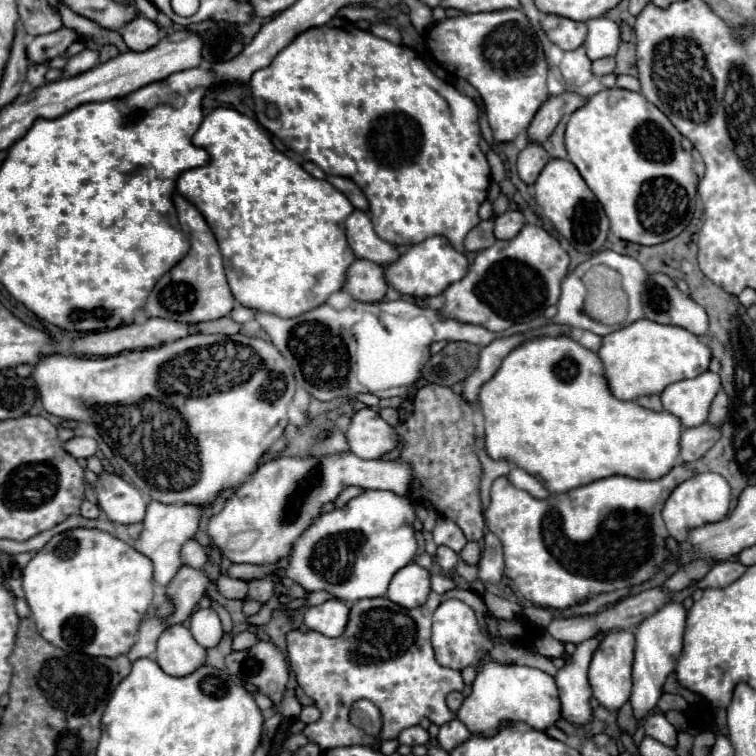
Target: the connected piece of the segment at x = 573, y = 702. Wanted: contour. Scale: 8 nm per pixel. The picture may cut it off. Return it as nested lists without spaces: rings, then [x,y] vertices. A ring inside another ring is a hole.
[[[598,633],[592,639],[576,645],[576,651],[570,661],[566,661],[566,665],[556,673],[556,685],[562,701],[562,717],[572,723],[582,725],[592,719],[592,689],[588,685],[588,665],[602,637],[604,633]]]

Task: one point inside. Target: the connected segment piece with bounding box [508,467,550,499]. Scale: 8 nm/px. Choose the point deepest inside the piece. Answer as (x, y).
(519, 477)

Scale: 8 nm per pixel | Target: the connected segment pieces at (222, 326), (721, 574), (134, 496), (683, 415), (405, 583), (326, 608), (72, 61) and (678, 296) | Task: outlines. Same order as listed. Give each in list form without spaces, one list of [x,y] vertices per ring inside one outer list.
[[[220,317],[216,321],[208,321],[208,323],[200,323],[196,325],[198,333],[224,333],[224,335],[234,335],[240,331],[240,323],[236,323],[232,317]]]
[[[722,561],[722,563],[716,563],[712,567],[712,571],[698,583],[698,587],[700,589],[726,587],[728,583],[734,583],[738,577],[742,577],[744,571],[746,571],[746,565],[742,565],[738,561]]]
[[[102,473],[94,489],[98,505],[110,521],[126,525],[140,523],[140,519],[144,519],[148,499],[122,477],[114,473]]]
[[[704,371],[694,379],[668,385],[662,391],[664,409],[680,417],[684,427],[698,427],[708,419],[710,403],[720,389],[720,375]]]
[[[410,563],[392,577],[386,597],[396,605],[412,609],[424,605],[428,593],[430,593],[430,573],[424,567]]]
[[[330,599],[322,605],[310,607],[304,617],[304,625],[308,629],[320,631],[322,635],[340,637],[346,629],[348,613],[350,613],[350,609],[346,603],[342,603],[340,599]]]
[[[84,49],[76,55],[70,55],[66,57],[66,65],[62,67],[62,77],[74,77],[74,75],[80,75],[88,69],[92,69],[98,61],[98,51],[94,49]]]
[[[650,273],[646,281],[646,291],[642,295],[644,317],[664,325],[678,325],[694,335],[704,335],[708,331],[706,311],[688,295],[682,293],[674,279],[664,273]]]

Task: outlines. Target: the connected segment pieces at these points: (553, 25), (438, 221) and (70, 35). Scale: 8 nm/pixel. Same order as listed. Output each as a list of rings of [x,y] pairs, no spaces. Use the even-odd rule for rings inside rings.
[[[544,15],[540,27],[548,35],[548,39],[564,51],[578,49],[584,43],[588,31],[586,23],[578,23],[560,15]]]
[[[330,23],[320,25],[320,27],[312,27],[302,31],[300,35],[296,35],[274,59],[268,67],[258,69],[252,79],[250,79],[250,91],[254,97],[254,111],[256,111],[256,119],[272,133],[276,135],[288,149],[298,151],[306,161],[316,163],[326,175],[340,175],[340,177],[348,177],[352,179],[366,195],[368,203],[370,203],[370,219],[374,223],[374,231],[380,239],[392,243],[392,245],[416,245],[424,239],[428,239],[428,235],[444,235],[452,247],[456,247],[456,251],[464,253],[464,237],[466,233],[480,223],[478,217],[478,207],[486,201],[488,195],[488,187],[490,187],[490,167],[486,161],[486,155],[480,151],[480,127],[478,127],[478,105],[474,103],[474,99],[458,93],[452,85],[448,85],[446,81],[442,81],[440,77],[436,77],[426,65],[424,61],[416,55],[414,49],[406,47],[406,45],[394,45],[386,39],[380,39],[376,35],[372,35],[370,31],[362,31],[356,29],[354,25],[344,25],[344,27],[334,27]],[[272,103],[278,109],[278,115],[272,119],[266,115],[266,105]]]
[[[62,27],[60,31],[54,31],[48,35],[38,35],[28,45],[28,57],[32,63],[46,63],[62,55],[76,39],[80,39],[80,35],[70,27]]]

